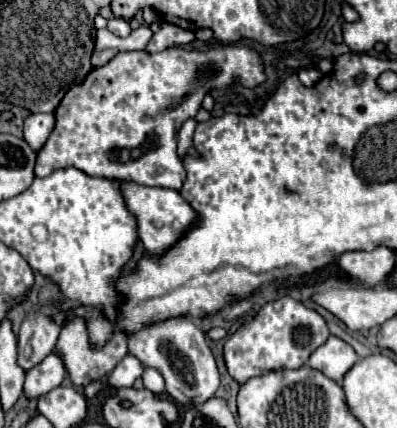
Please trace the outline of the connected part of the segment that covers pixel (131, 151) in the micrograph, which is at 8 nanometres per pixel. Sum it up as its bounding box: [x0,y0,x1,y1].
[35,46,265,190]

